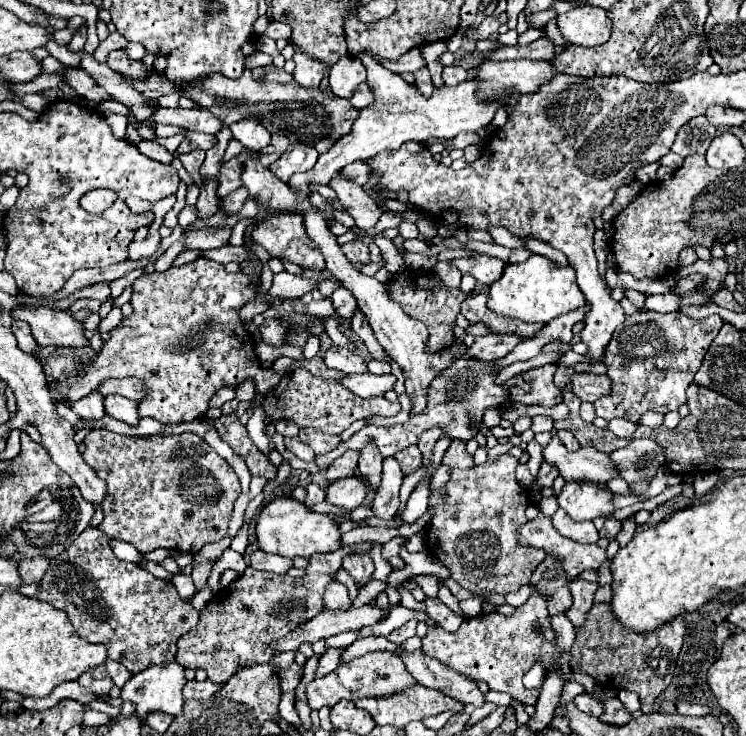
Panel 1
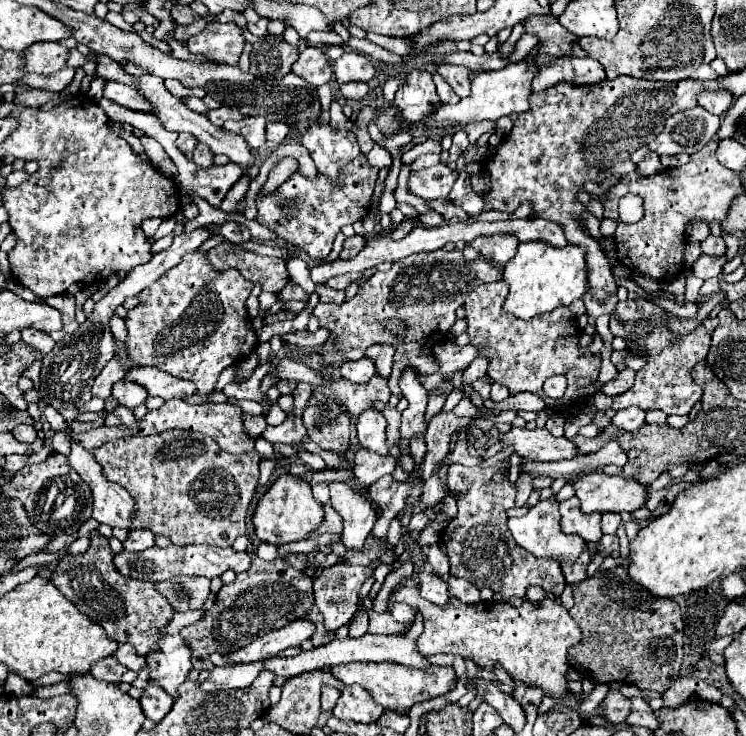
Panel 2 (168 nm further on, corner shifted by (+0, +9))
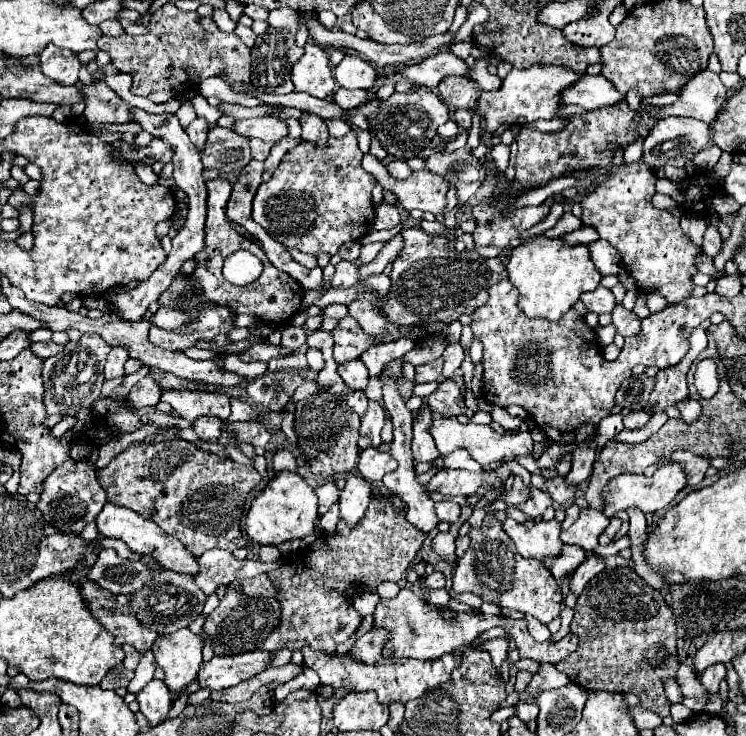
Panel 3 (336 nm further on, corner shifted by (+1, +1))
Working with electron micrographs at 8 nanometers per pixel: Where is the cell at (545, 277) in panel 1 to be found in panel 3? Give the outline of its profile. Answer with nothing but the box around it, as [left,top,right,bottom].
[508,237,602,319]

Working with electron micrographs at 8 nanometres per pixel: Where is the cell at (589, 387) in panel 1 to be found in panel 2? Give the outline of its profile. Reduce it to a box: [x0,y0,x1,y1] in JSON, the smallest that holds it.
[601,369,635,397]

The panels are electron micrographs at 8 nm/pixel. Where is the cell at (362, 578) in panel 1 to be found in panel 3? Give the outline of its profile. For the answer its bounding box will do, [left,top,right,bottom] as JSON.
[338,475,372,529]

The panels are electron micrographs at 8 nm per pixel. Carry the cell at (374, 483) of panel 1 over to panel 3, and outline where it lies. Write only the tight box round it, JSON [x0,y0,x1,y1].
[360,401,386,449]

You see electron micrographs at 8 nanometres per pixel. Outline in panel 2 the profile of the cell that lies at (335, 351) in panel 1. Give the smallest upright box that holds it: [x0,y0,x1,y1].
[281,329,329,347]

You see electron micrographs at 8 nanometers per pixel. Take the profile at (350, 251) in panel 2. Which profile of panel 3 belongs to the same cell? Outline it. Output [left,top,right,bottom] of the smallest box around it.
[332,261,360,287]

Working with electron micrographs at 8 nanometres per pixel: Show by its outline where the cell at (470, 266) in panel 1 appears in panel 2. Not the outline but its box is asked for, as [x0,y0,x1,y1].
[471,233,519,267]

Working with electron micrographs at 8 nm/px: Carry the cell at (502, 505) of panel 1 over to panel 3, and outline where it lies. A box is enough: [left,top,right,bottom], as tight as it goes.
[452,511,564,623]

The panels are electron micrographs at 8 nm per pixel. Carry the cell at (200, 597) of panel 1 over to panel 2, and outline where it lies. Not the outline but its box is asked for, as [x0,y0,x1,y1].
[163,609,203,634]

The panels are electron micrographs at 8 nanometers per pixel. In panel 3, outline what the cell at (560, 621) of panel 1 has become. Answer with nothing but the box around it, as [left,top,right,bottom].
[502,519,564,557]

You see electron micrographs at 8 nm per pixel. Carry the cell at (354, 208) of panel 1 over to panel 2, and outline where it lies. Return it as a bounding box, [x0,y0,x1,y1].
[301,121,361,179]

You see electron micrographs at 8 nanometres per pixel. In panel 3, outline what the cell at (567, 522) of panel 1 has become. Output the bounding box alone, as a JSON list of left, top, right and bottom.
[560,507,608,551]

